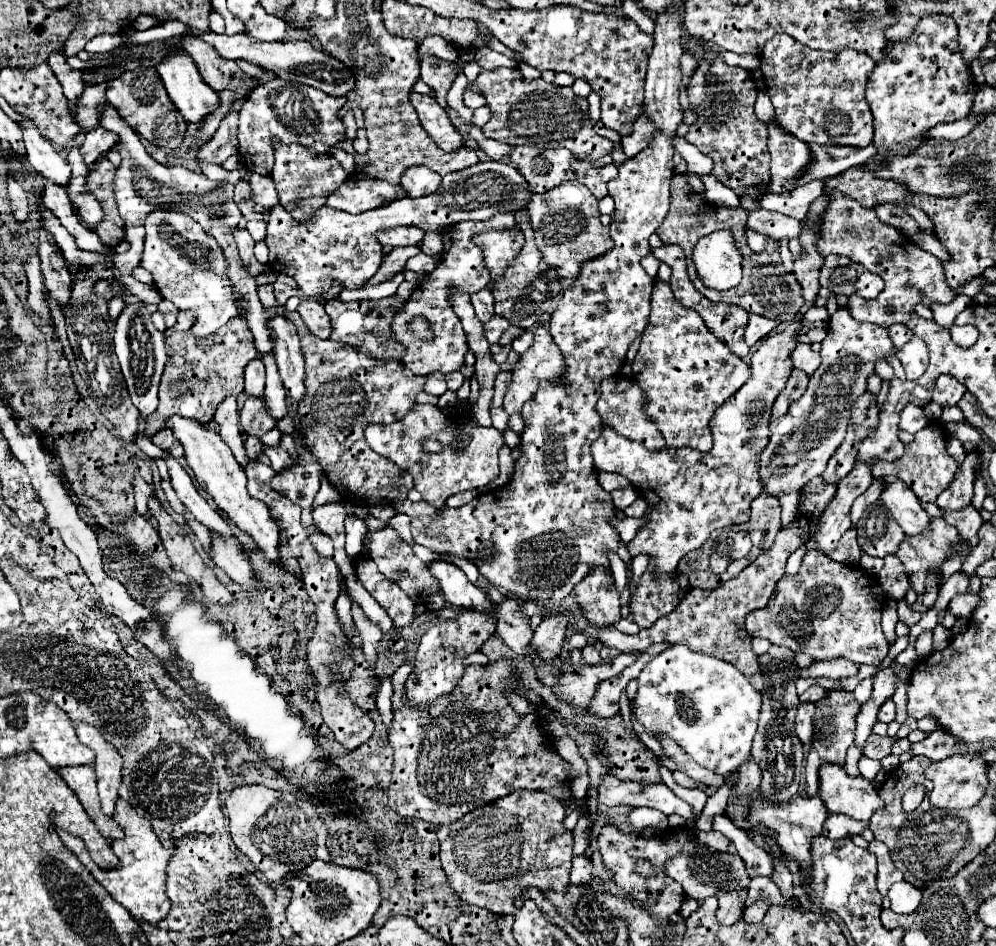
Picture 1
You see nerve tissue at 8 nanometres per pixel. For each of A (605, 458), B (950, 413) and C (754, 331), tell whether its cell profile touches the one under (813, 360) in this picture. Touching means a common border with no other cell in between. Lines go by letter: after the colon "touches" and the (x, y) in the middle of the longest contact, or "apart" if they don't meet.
A: touches (791, 357)
B: apart
C: apart

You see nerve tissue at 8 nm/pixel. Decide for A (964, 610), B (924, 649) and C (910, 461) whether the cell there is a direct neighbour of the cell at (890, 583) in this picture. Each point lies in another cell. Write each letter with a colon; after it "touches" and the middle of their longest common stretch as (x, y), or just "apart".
A: apart
B: apart
C: apart

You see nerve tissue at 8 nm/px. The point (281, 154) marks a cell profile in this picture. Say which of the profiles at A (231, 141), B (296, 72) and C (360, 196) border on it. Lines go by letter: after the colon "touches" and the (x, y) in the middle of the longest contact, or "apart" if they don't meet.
A: apart
B: apart
C: touches (335, 189)

